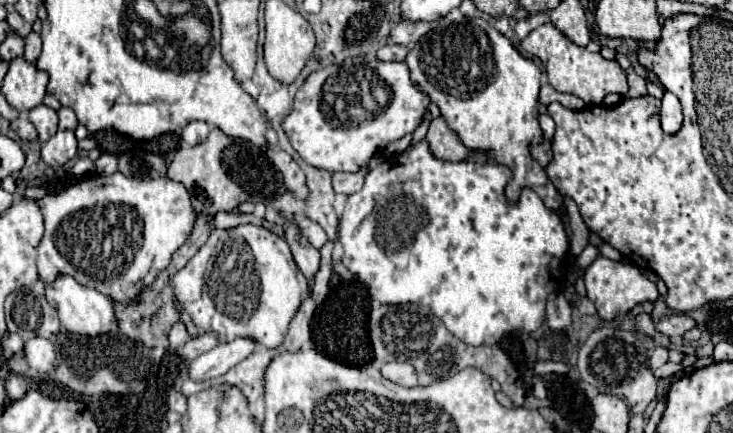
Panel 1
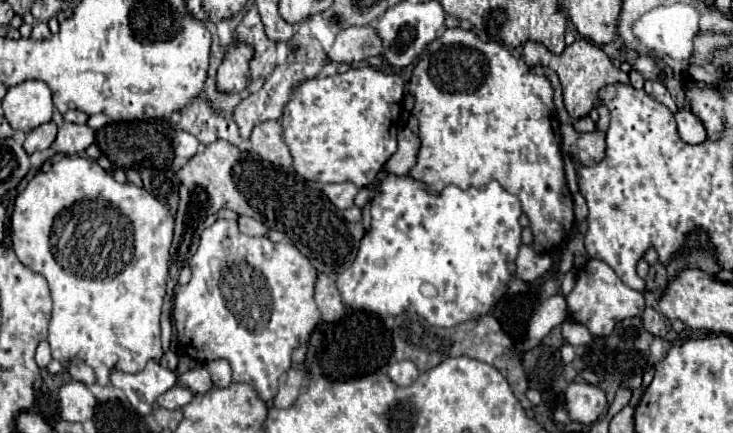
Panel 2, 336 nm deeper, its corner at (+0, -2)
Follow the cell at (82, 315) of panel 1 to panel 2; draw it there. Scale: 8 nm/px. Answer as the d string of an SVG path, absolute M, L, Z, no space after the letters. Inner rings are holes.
M154 360L148 362L148 368L144 368L138 374L124 374L124 372L112 372L112 386L120 388L130 404L142 414L148 416L152 412L152 406L160 394L176 386L178 376Z

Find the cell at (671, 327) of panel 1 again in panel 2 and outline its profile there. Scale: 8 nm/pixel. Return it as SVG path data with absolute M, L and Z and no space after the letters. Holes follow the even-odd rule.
M646 308L644 314L642 314L642 320L644 320L644 328L646 328L650 334L660 336L660 338L666 336L666 332L668 332L668 328L666 328L666 318L664 318L658 310Z

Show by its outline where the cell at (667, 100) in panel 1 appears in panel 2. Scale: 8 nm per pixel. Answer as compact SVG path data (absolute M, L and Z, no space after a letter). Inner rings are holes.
M682 108L680 112L676 112L676 122L678 122L680 138L684 142L688 142L688 144L702 144L702 142L706 142L706 128L704 128L704 124L688 108Z

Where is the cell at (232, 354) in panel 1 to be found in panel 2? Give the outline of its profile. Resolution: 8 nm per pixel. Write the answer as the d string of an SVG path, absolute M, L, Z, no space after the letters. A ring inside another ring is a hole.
M176 384L176 388L170 388L168 392L164 392L156 400L156 404L162 406L162 408L166 408L166 410L176 410L176 408L186 406L190 400L192 400L192 392L188 388L182 388L182 386Z

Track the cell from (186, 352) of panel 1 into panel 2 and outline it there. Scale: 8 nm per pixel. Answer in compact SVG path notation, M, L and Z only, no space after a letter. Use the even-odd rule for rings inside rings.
M204 366L188 370L186 374L182 374L178 378L178 382L180 382L182 388L188 388L192 394L206 394L212 388L210 374L208 374L208 370Z

